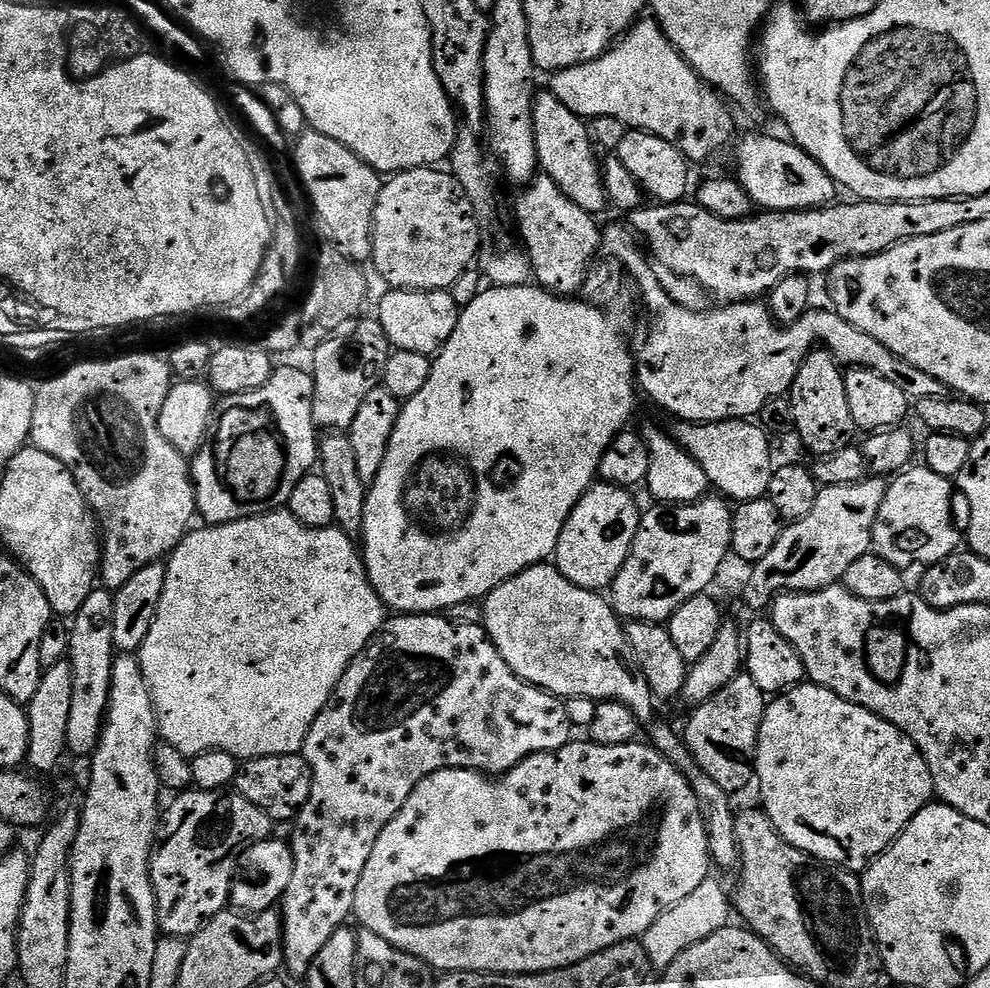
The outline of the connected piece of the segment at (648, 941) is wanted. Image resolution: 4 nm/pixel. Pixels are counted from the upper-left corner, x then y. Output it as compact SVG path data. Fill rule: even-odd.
M709 878L702 882L682 902L678 902L670 910L666 910L646 930L642 937L642 943L650 962L657 970L669 968L671 964L681 956L690 946L710 938L718 930L729 927L728 912L730 916L730 896L724 893L724 888L715 878Z

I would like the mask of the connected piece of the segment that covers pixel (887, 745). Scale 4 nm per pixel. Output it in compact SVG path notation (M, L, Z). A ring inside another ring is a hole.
M811 682L799 684L792 691L777 695L773 700L776 701L773 704L771 701L764 710L754 765L754 780L757 785L760 783L761 802L759 801L759 803L762 805L762 810L768 815L772 825L776 827L776 833L787 844L802 850L808 856L813 856L816 861L849 870L867 868L877 856L887 852L888 847L900 837L905 826L933 799L934 789L930 770L926 766L922 754L916 749L912 739L896 729L890 722L886 722L880 716L875 716L870 710L852 704L849 700L844 700L838 694L817 684Z

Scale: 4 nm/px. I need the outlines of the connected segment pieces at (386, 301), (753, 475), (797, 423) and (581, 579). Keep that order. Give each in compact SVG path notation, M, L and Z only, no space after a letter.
M397 288L385 293L380 300L378 319L393 349L427 357L439 353L450 334L454 334L454 326L462 311L454 302L451 291L411 292L409 288Z
M725 420L718 424L673 423L671 439L675 440L702 466L709 485L721 497L732 502L762 500L768 494L768 444L766 433L759 423Z
M813 350L802 362L792 383L792 427L795 435L800 435L801 442L813 452L813 457L833 456L853 443L852 432L855 433L857 427L850 415L850 402L846 402L844 378L841 365L829 352Z
M596 482L576 503L554 553L555 567L570 582L580 588L604 590L616 581L616 575L632 552L642 515L641 509L636 509L632 495L629 489L616 484Z

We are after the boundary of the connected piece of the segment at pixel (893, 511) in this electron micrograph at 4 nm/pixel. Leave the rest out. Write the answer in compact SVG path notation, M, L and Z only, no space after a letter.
M927 466L916 467L909 467L889 483L872 531L875 555L886 558L886 562L901 570L909 570L915 564L937 564L958 548L956 528L952 525L953 481L934 474Z

